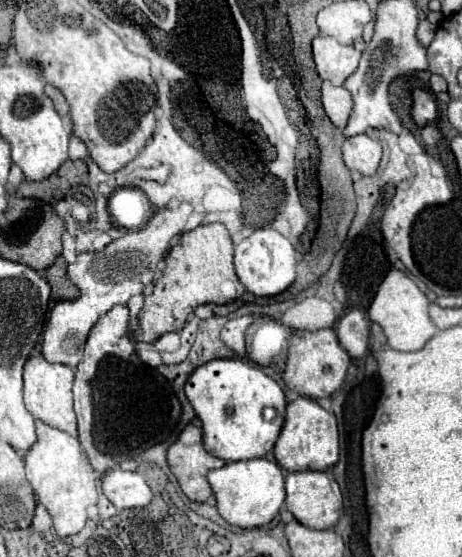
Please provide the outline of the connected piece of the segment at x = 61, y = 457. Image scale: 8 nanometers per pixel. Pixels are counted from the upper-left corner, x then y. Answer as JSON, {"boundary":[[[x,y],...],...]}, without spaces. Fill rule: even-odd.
{"boundary":[[[36,420],[36,436],[38,440],[26,452],[26,478],[34,488],[36,505],[41,504],[50,512],[56,534],[66,538],[80,532],[88,518],[88,506],[94,506],[98,500],[94,470],[88,464],[78,438],[40,420]]]}

